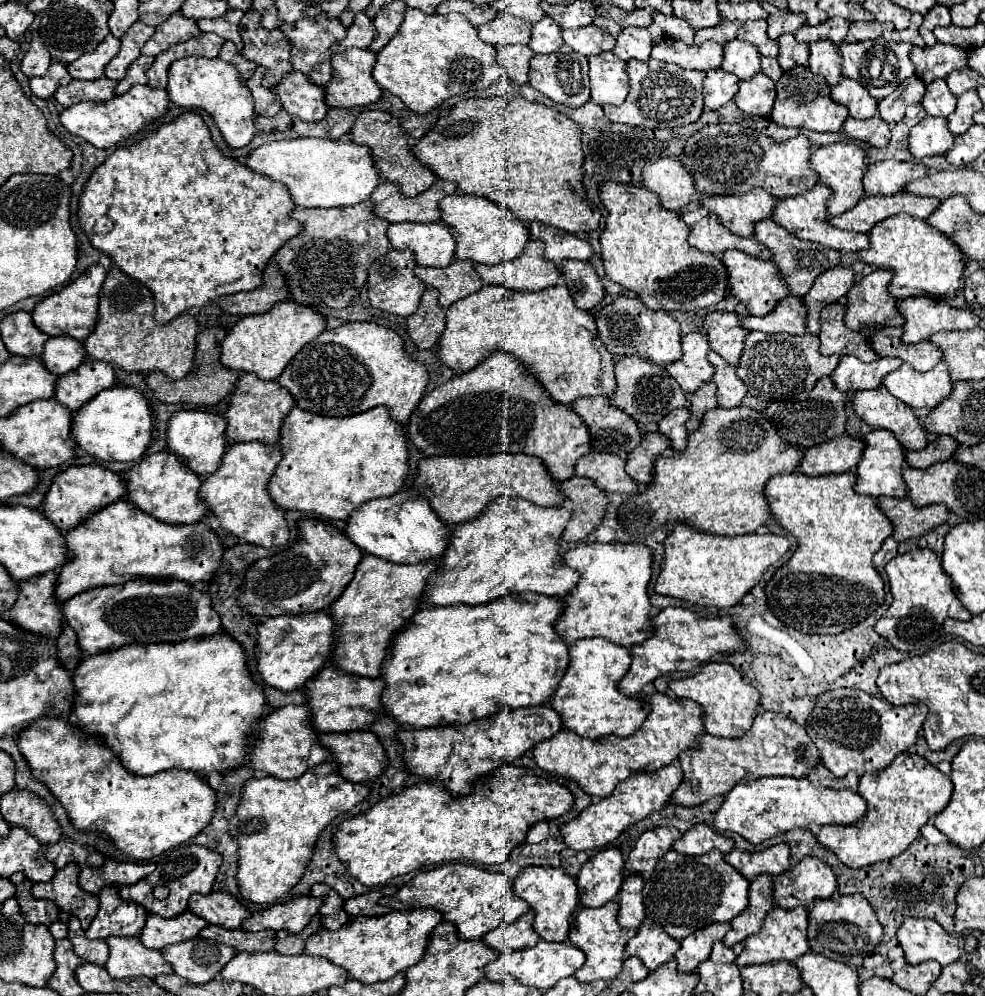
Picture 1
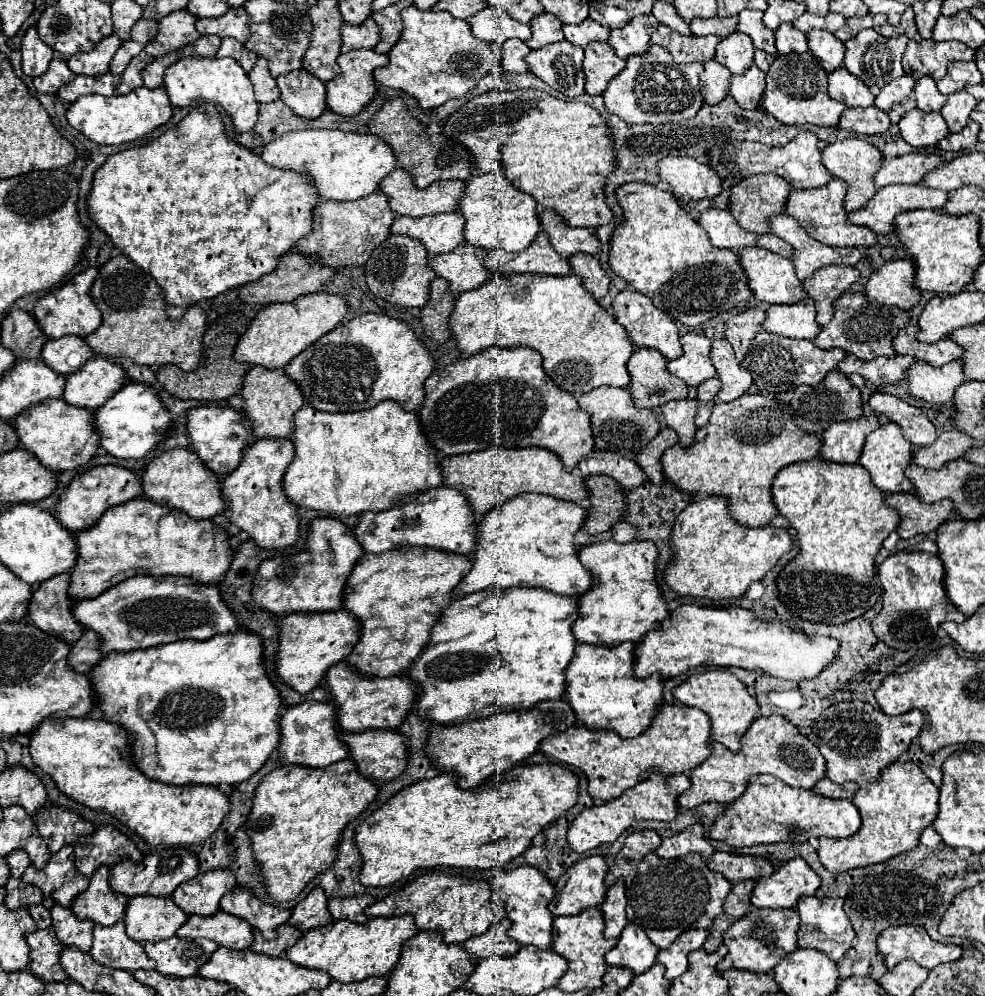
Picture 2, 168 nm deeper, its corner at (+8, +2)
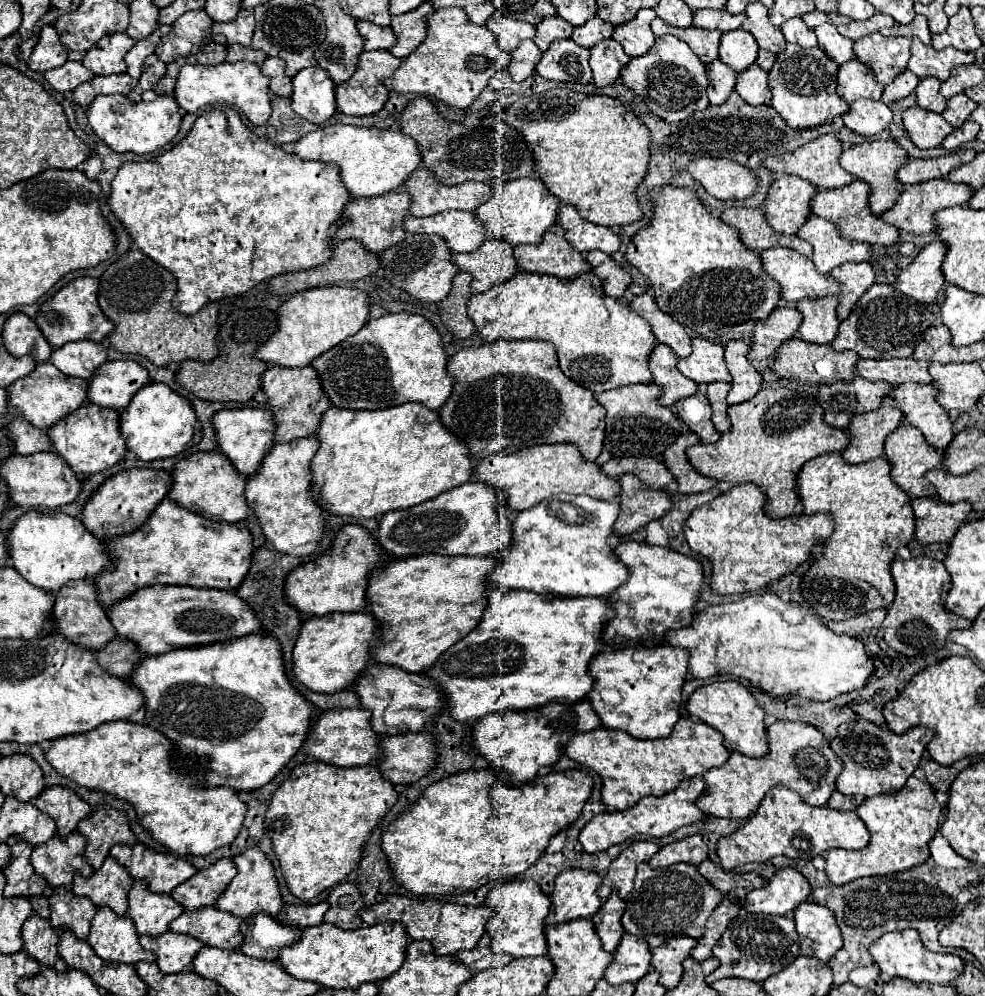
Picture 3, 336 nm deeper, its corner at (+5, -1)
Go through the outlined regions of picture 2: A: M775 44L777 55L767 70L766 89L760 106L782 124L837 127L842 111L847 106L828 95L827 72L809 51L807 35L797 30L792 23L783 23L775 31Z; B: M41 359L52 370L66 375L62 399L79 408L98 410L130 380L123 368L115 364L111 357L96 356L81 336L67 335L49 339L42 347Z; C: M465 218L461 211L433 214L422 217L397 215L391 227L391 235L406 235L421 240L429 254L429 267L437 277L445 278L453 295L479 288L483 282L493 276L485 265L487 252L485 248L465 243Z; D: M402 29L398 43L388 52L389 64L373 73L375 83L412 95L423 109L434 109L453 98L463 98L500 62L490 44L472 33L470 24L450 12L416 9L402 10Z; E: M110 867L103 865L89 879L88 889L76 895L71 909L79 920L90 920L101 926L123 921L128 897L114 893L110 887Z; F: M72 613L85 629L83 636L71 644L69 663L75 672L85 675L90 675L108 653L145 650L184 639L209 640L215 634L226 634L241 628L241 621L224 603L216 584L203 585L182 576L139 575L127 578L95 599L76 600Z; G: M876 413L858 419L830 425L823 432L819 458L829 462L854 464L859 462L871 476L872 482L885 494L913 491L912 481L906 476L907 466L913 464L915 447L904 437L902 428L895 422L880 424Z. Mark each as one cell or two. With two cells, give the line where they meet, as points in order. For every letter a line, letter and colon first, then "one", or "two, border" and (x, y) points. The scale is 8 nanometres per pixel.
A: two, border (808, 51), (789, 51), (777, 55)
B: two, border (95, 356), (90, 357), (79, 368), (66, 376)
C: two, border (464, 243), (457, 245), (450, 251), (434, 254), (429, 257)
D: one
E: one
F: two, border (85, 629), (89, 628), (99, 634), (101, 638), (100, 649), (105, 654)
G: two, border (880, 425), (865, 438), (858, 461)

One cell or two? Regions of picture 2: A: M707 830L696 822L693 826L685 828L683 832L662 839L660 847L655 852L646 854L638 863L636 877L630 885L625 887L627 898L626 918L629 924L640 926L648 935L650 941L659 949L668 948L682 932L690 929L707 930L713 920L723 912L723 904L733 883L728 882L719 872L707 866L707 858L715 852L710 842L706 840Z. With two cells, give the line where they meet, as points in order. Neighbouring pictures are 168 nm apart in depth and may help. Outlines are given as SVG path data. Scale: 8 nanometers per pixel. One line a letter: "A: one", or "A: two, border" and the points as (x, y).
A: two, border (654, 853), (660, 857), (671, 858), (695, 852), (705, 860)

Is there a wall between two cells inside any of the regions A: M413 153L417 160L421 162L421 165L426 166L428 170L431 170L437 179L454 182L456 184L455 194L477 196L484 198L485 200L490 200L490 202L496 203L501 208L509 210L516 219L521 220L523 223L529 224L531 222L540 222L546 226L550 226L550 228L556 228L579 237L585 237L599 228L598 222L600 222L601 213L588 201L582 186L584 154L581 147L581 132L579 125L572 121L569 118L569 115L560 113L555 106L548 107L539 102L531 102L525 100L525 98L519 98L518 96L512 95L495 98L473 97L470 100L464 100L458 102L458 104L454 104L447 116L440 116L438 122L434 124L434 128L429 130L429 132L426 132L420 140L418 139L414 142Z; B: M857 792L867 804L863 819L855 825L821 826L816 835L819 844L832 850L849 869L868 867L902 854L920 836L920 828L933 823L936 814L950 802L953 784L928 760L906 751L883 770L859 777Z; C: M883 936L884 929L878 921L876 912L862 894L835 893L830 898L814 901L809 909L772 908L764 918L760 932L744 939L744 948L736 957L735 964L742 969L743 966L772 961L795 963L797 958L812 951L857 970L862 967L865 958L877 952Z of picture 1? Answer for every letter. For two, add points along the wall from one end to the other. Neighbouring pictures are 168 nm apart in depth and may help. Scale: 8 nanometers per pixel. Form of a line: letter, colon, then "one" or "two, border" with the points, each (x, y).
A: one
B: one
C: two, border (809, 909), (807, 912), (806, 929), (809, 950)

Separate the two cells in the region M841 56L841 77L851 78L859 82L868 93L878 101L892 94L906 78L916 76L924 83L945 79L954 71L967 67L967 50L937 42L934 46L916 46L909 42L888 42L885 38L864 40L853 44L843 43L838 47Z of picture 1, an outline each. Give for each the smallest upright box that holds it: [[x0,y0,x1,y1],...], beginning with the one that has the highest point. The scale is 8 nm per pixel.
[[838,37,915,101],[909,42,967,85]]

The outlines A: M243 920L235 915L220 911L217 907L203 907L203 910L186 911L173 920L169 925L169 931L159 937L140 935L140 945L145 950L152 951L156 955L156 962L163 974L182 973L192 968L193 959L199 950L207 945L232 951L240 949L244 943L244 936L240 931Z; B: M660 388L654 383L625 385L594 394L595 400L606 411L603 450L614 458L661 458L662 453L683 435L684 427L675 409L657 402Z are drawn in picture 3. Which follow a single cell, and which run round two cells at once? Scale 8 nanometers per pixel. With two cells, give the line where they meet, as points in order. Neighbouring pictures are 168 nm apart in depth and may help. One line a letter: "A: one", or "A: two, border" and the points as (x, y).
A: two, border (169, 930), (179, 934), (190, 935), (204, 944)
B: one

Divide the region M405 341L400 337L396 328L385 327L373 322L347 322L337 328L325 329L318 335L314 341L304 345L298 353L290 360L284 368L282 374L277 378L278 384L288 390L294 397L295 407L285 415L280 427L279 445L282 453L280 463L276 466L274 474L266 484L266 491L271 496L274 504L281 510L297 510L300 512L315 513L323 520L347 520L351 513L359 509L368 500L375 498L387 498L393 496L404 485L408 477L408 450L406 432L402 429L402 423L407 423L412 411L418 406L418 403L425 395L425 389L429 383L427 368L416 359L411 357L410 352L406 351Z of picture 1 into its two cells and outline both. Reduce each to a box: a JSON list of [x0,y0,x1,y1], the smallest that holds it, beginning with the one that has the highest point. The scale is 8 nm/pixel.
[[278,322,429,423],[266,406,409,521]]

